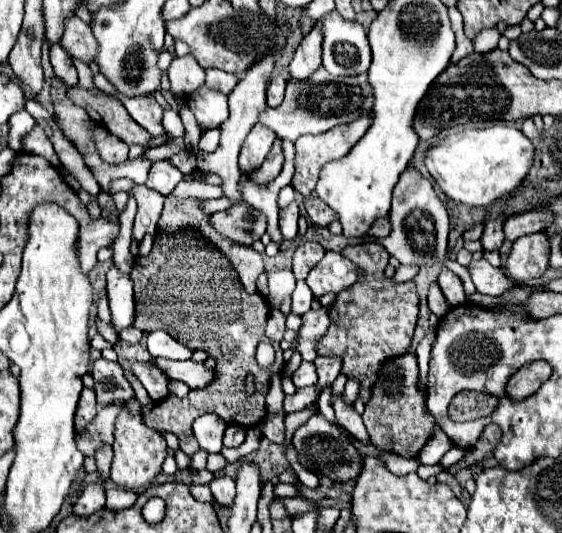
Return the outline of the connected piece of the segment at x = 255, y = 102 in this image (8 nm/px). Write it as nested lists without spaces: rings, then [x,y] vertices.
[[[267,54],[251,70],[245,72],[245,76],[239,80],[239,84],[229,94],[229,110],[231,110],[231,116],[219,126],[219,130],[221,130],[219,148],[213,154],[199,154],[197,156],[197,168],[203,170],[203,172],[213,172],[213,174],[221,176],[223,178],[223,184],[221,186],[225,190],[225,196],[233,198],[233,202],[239,202],[241,200],[241,192],[239,192],[239,186],[237,186],[237,182],[241,178],[237,156],[239,156],[239,150],[241,150],[241,144],[243,144],[245,136],[257,124],[259,114],[263,114],[263,110],[267,110],[265,90],[267,90],[267,84],[269,84],[269,76],[273,72],[273,66],[275,66],[275,56],[269,56]]]

